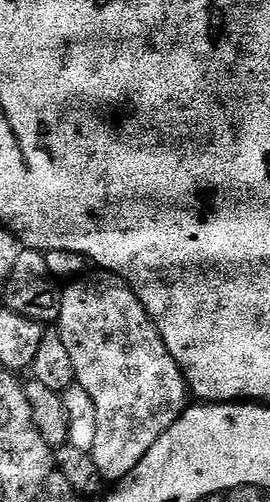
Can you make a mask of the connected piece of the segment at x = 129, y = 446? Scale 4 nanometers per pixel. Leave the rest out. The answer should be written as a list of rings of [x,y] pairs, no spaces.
[[[104,271],[94,272],[94,277],[90,275],[82,276],[80,279],[74,279],[64,286],[61,295],[61,316],[59,318],[59,332],[63,339],[63,344],[67,346],[67,351],[71,355],[71,367],[76,384],[83,387],[83,391],[87,391],[87,395],[91,395],[91,403],[95,405],[95,441],[92,447],[93,462],[99,470],[102,478],[106,482],[120,482],[122,479],[128,478],[133,470],[137,468],[137,464],[141,462],[147,455],[147,451],[151,451],[151,447],[162,437],[170,427],[176,423],[178,417],[185,412],[187,408],[187,390],[185,387],[185,377],[181,374],[181,368],[175,363],[175,359],[171,359],[171,351],[167,351],[167,347],[163,343],[163,339],[159,335],[157,325],[147,315],[147,311],[139,303],[136,295],[129,290],[129,286],[121,280],[115,273],[106,273]]]

